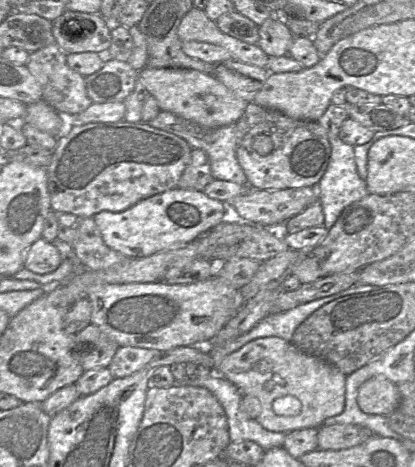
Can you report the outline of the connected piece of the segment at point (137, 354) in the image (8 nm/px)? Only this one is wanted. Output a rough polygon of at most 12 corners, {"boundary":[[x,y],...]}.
{"boundary":[[119,347],[108,366],[114,379],[142,369],[160,351]]}

